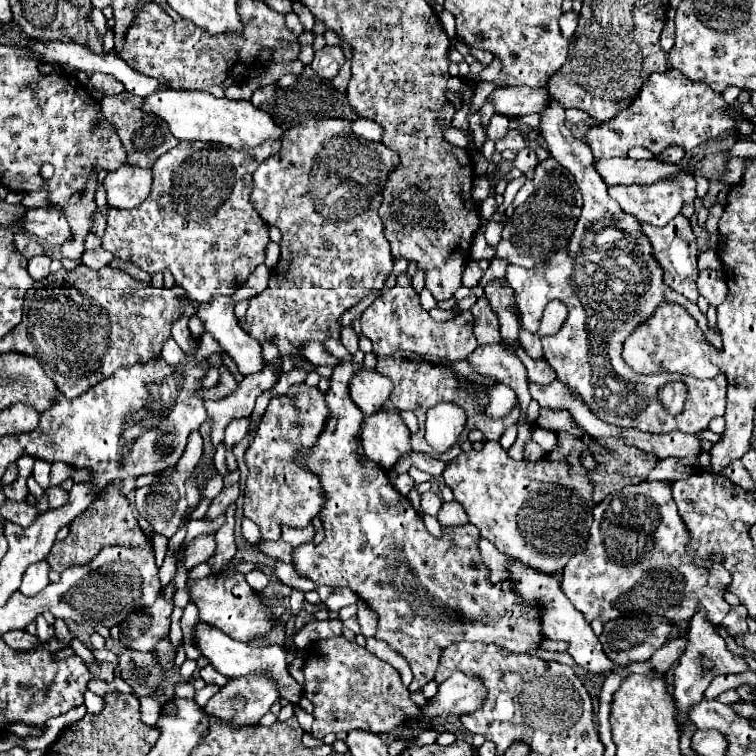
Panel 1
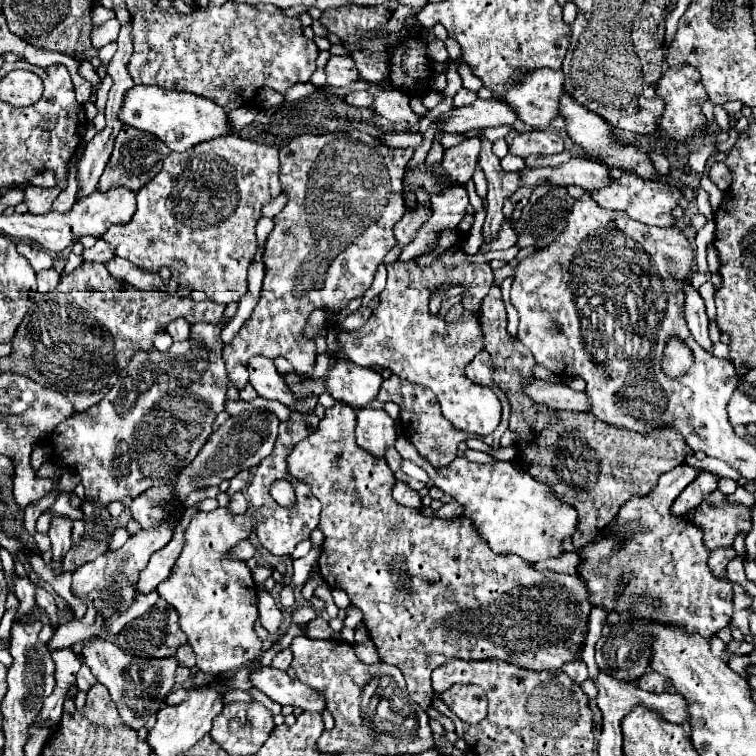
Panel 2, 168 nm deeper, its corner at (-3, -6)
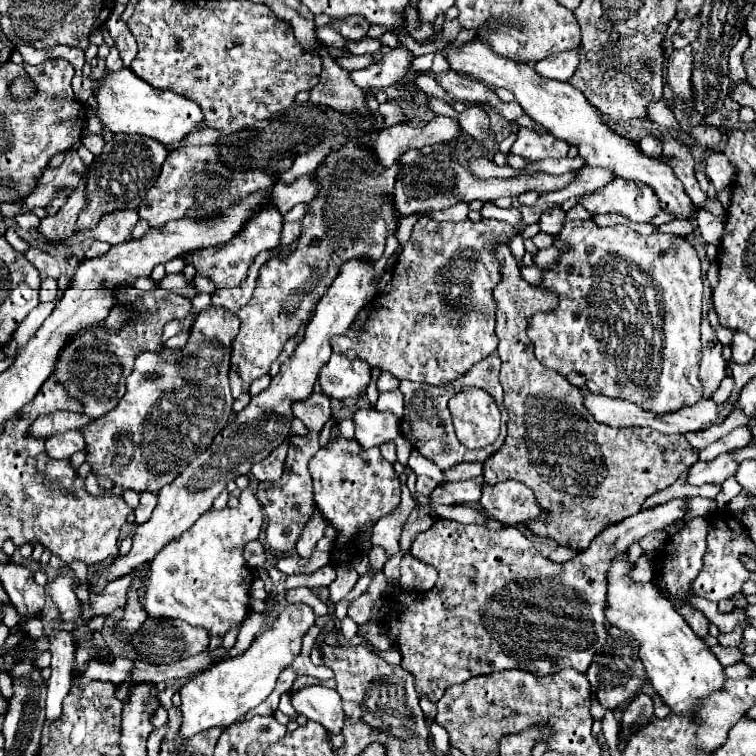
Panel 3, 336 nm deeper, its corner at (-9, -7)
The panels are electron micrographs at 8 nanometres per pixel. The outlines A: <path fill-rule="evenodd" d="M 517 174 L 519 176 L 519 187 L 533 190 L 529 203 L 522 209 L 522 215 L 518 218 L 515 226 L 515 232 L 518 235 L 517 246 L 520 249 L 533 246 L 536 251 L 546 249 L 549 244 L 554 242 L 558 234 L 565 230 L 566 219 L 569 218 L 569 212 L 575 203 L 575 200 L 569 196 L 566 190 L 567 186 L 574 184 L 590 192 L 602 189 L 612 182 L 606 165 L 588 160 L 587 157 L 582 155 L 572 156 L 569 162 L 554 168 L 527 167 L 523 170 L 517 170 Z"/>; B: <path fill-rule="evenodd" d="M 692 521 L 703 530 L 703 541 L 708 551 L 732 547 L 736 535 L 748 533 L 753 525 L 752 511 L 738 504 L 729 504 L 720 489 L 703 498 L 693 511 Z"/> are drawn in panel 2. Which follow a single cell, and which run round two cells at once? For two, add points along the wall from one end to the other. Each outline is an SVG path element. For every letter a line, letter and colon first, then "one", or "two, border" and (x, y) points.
A: two, border (565, 187), (545, 183), (538, 185), (534, 190)
B: one

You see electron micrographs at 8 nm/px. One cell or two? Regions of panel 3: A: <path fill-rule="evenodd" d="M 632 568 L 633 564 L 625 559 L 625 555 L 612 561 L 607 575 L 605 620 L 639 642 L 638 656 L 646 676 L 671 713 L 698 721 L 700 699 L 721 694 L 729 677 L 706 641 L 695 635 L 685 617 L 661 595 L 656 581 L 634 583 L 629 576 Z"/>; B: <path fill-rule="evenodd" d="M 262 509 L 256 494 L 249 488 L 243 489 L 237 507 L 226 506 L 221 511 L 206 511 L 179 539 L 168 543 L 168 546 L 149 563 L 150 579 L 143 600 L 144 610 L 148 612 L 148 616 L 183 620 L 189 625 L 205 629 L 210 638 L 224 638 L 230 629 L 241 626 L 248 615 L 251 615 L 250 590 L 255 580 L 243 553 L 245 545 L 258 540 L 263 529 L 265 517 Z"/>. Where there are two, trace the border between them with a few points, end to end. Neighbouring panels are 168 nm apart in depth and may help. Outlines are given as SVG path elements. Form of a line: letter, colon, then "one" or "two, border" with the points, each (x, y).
A: one
B: one

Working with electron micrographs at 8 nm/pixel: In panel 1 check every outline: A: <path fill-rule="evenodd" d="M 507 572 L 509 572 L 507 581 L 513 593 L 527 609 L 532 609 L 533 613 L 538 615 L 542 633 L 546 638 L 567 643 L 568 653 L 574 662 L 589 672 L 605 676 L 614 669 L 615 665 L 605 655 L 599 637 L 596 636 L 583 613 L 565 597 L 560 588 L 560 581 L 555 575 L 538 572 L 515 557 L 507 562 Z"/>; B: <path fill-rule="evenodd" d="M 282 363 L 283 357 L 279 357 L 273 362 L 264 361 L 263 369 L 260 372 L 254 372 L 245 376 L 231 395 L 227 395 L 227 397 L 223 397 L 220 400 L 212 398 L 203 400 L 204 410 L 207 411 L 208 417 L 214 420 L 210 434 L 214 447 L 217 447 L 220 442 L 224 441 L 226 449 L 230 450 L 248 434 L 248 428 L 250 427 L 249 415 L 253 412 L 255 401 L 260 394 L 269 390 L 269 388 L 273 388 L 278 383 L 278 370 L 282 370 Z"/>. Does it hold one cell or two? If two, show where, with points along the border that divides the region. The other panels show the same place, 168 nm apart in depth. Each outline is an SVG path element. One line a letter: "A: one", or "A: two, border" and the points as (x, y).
A: one
B: two, border (248, 417), (234, 418), (224, 428), (224, 440)

